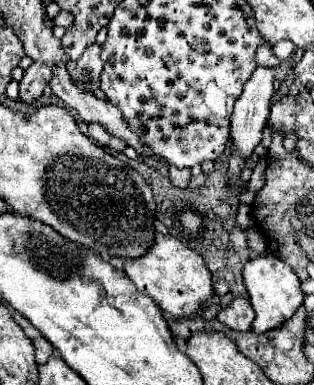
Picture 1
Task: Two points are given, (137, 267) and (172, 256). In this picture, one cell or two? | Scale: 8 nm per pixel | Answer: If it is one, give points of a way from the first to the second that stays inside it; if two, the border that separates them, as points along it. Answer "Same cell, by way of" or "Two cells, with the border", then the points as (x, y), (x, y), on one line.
Same cell, by way of (167, 263)

